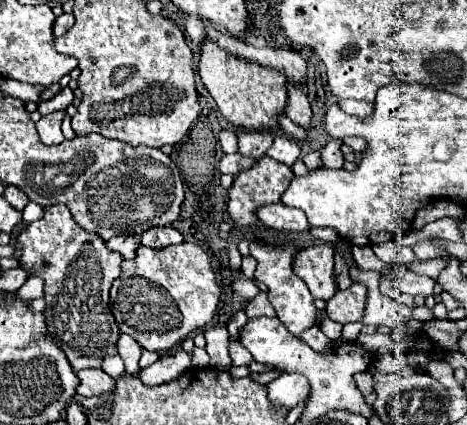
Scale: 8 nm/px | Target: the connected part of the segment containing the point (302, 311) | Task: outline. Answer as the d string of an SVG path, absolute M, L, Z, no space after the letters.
M251 243L249 249L251 249L251 255L257 259L257 269L255 269L257 283L263 285L277 317L297 337L301 331L309 329L317 321L317 309L313 305L313 297L307 289L307 285L293 273L293 267L291 267L297 247L269 247L269 245L261 245L261 243Z

